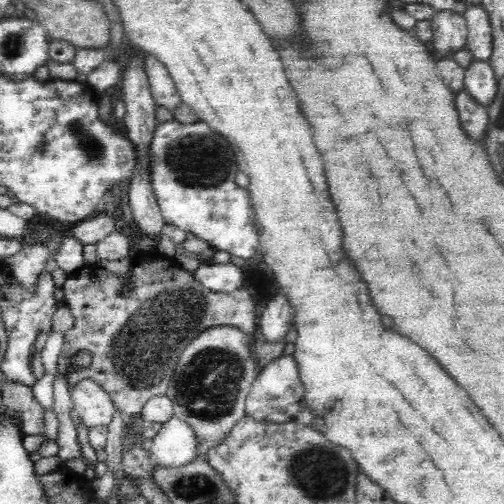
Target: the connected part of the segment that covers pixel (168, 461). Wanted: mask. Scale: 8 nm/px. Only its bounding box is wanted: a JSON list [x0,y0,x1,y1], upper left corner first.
[149,418,198,468]

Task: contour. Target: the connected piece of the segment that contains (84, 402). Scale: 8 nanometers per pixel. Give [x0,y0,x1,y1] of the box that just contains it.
[70,380,117,429]

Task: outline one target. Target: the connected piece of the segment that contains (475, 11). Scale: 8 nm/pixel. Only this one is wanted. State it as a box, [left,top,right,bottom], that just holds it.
[463,5,492,62]

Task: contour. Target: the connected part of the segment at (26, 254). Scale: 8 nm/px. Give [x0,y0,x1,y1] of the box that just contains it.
[2,242,49,295]

